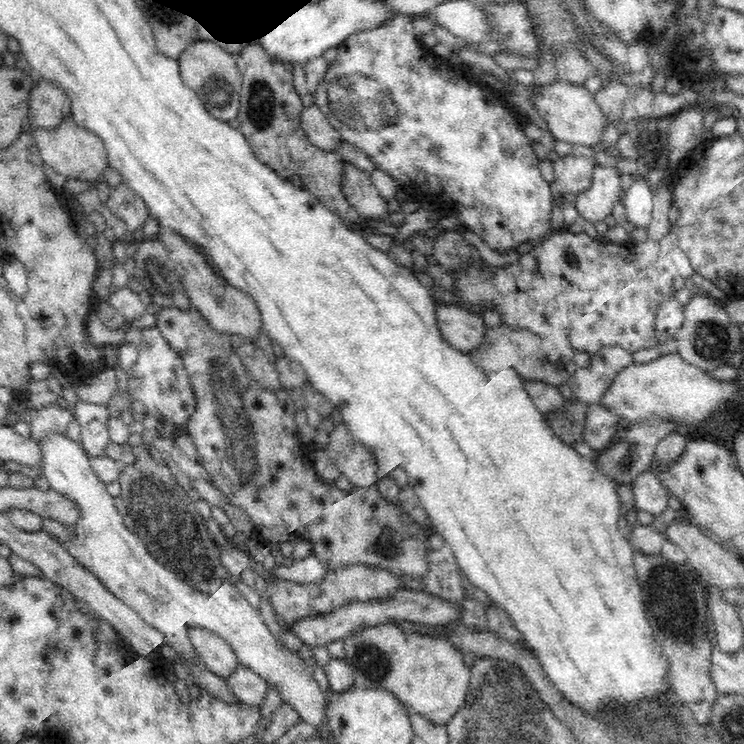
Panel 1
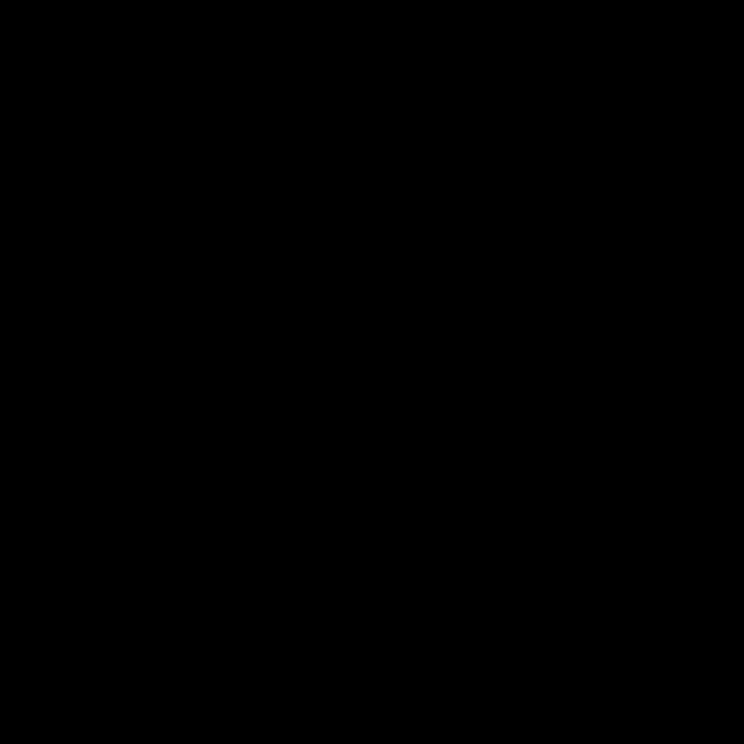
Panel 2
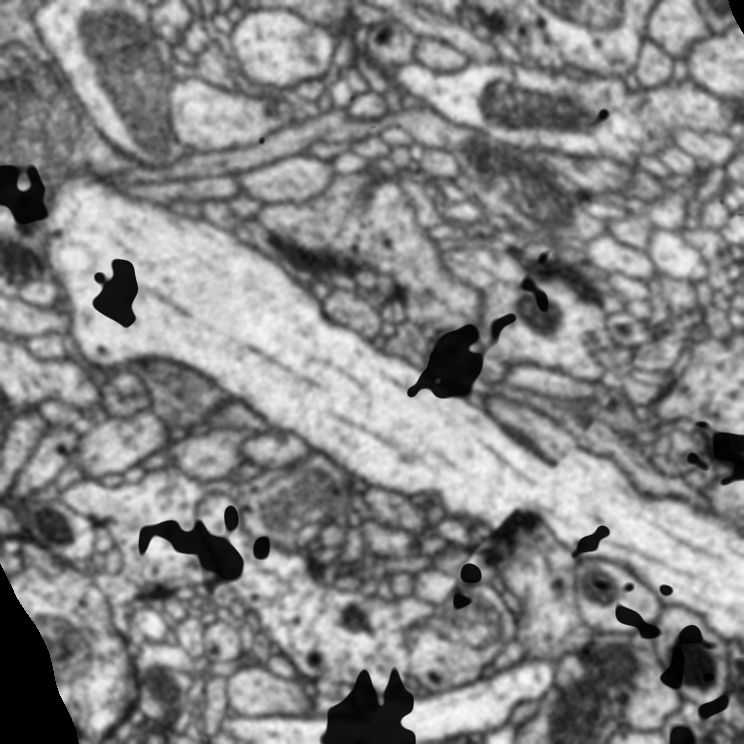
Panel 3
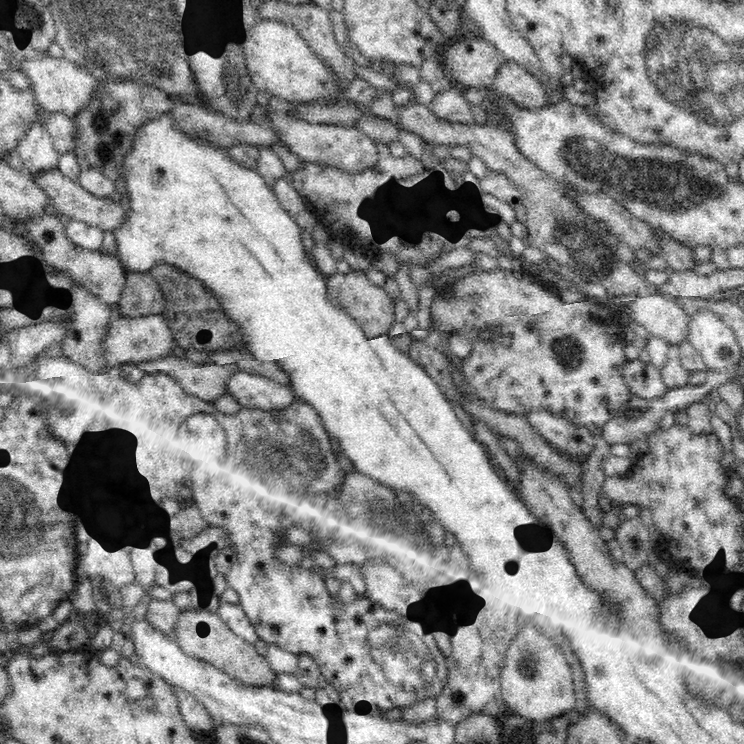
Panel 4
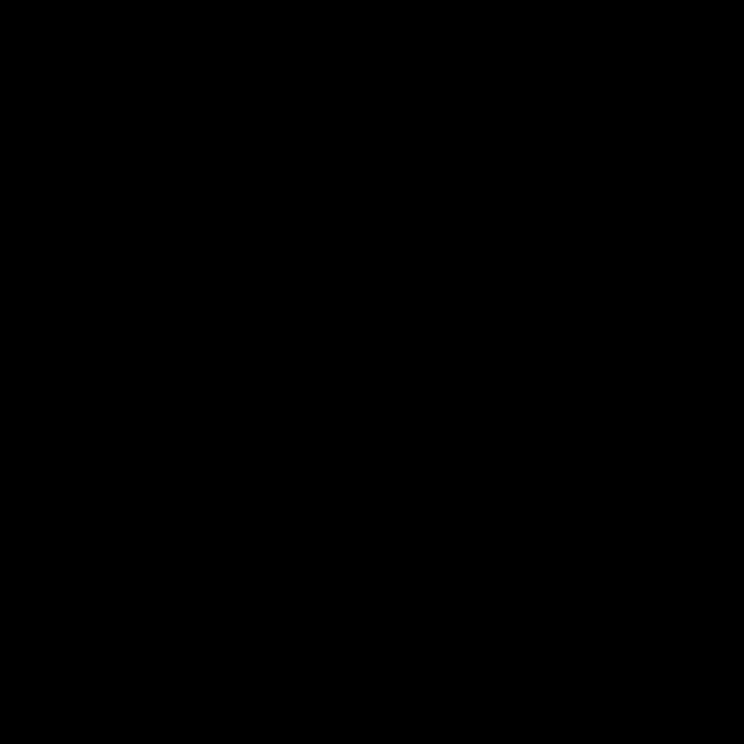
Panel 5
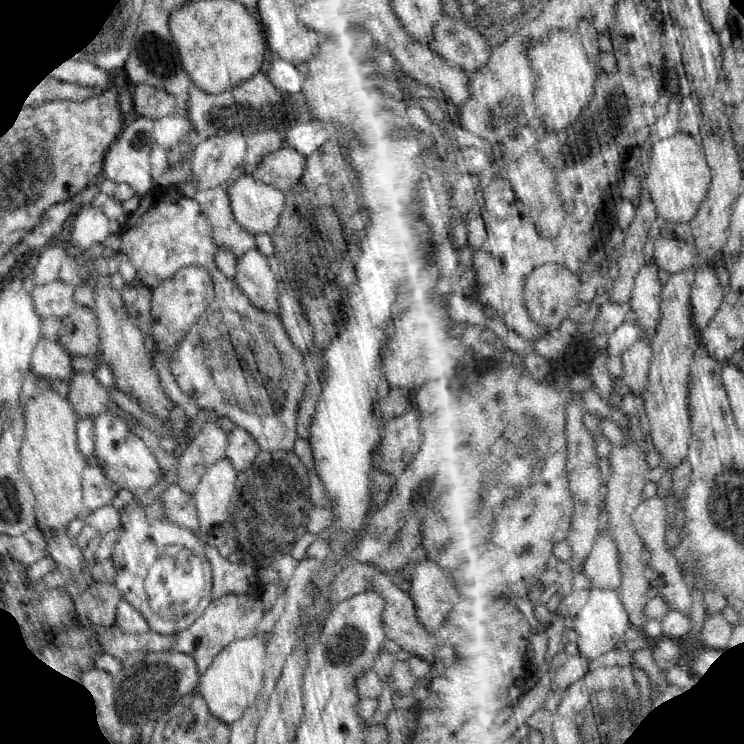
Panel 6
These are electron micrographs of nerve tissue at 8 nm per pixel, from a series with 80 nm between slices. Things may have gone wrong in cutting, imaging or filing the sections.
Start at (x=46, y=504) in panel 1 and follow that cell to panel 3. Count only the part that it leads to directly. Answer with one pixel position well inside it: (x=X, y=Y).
(x=589, y=176)

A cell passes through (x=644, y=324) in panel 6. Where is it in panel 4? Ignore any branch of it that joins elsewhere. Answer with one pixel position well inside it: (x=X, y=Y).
(x=451, y=105)

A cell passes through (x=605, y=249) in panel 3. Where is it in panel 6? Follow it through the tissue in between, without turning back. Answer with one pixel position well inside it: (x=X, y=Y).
(x=601, y=567)

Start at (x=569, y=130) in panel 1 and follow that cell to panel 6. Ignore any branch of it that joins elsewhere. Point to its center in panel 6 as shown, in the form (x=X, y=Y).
(x=50, y=460)

